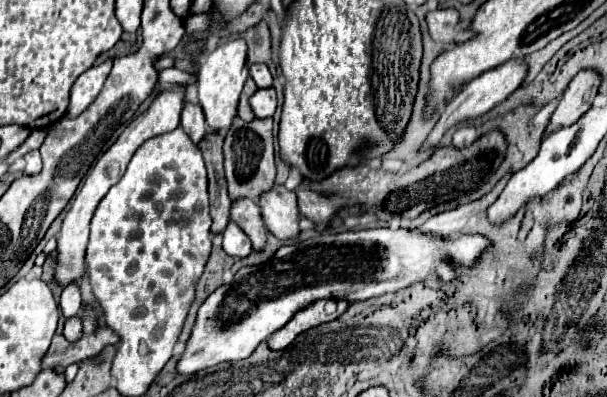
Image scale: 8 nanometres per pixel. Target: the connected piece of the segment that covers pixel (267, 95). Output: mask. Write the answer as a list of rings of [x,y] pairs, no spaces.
[[[259,88],[251,98],[249,104],[255,112],[257,118],[269,118],[273,116],[275,108],[277,108],[277,98],[275,98],[275,90],[273,88]]]

